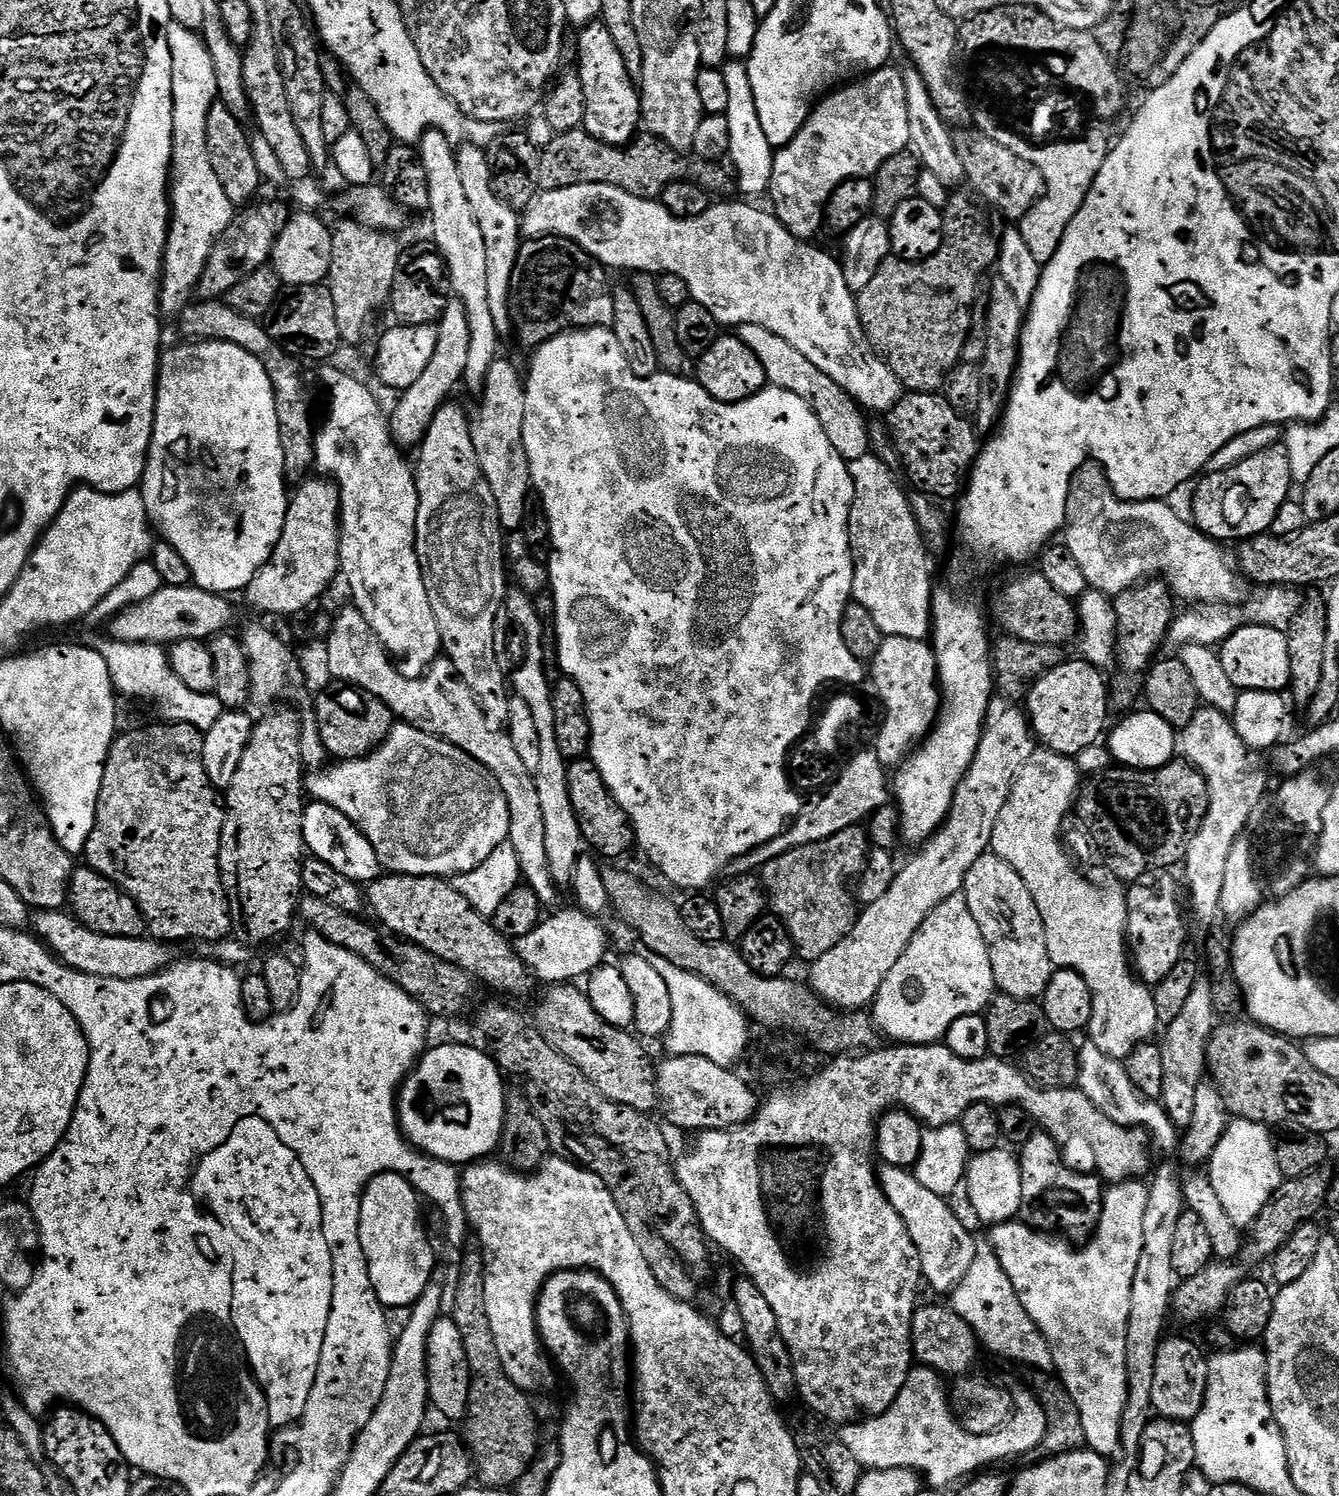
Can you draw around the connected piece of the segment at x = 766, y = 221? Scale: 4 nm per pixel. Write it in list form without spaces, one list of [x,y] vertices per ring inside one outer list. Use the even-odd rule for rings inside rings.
[[[583,184],[582,186],[566,186],[562,190],[550,190],[549,192],[540,192],[537,195],[536,199],[532,201],[530,207],[523,209],[522,212],[522,232],[525,237],[535,238],[537,236],[561,236],[562,238],[566,238],[567,240],[574,241],[578,246],[582,246],[585,250],[588,251],[596,260],[599,260],[601,264],[604,265],[605,268],[609,270],[615,270],[615,268],[629,268],[629,273],[632,274],[663,274],[669,272],[670,274],[678,274],[678,278],[686,278],[686,286],[690,286],[690,294],[692,295],[692,300],[697,304],[701,304],[702,306],[706,306],[706,310],[710,310],[710,314],[714,314],[714,318],[721,324],[721,326],[728,326],[728,324],[733,324],[733,326],[739,326],[742,324],[749,324],[750,326],[766,326],[766,330],[770,330],[774,334],[778,334],[778,338],[786,338],[786,342],[790,342],[790,346],[794,346],[794,350],[798,350],[798,354],[802,354],[806,358],[810,358],[810,362],[814,362],[814,366],[818,366],[818,370],[822,370],[822,374],[826,374],[830,378],[834,378],[834,382],[838,382],[838,386],[842,386],[843,388],[852,395],[853,400],[856,401],[857,404],[860,405],[861,409],[869,410],[868,408],[873,408],[874,411],[880,412],[880,414],[886,414],[890,409],[894,407],[895,404],[900,401],[900,397],[902,395],[902,385],[894,374],[894,370],[890,370],[890,366],[886,363],[885,360],[881,360],[879,356],[876,355],[874,349],[872,349],[868,345],[868,339],[864,336],[864,327],[862,326],[862,322],[860,321],[860,315],[858,314],[858,310],[856,309],[856,296],[854,295],[854,288],[852,292],[852,288],[848,285],[849,277],[846,275],[841,261],[839,259],[836,260],[831,256],[828,252],[823,252],[820,248],[815,248],[815,243],[805,242],[797,238],[796,235],[793,234],[789,228],[784,225],[777,218],[775,214],[771,211],[763,212],[760,208],[755,208],[755,203],[752,202],[744,202],[748,204],[732,204],[736,202],[716,202],[713,203],[710,207],[705,210],[704,213],[700,216],[695,216],[694,218],[690,218],[689,220],[683,220],[682,218],[678,218],[674,214],[670,214],[670,210],[666,210],[666,206],[660,203],[659,199],[655,200],[643,200],[642,198],[638,198],[634,194],[630,194],[626,190],[622,190],[621,188],[615,188],[614,186],[606,186],[605,184]]]

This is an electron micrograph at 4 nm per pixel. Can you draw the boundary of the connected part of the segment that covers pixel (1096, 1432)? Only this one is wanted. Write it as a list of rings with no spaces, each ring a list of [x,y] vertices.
[[[1136,1178],[1113,1183],[1104,1193],[1100,1224],[1083,1246],[1023,1222],[997,1224],[991,1229],[991,1249],[1000,1259],[1002,1270],[1006,1270],[1022,1306],[1040,1327],[1040,1333],[1050,1346],[1055,1375],[1077,1406],[1087,1447],[1105,1458],[1115,1457],[1121,1451],[1122,1418],[1128,1401],[1126,1330],[1130,1318],[1130,1292],[1134,1290],[1138,1258],[1142,1258],[1148,1189],[1147,1183]]]

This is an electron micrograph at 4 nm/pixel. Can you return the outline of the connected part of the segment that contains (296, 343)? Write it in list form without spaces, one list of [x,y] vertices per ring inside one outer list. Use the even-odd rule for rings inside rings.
[[[323,283],[301,284],[289,292],[292,293],[289,296],[287,293],[270,313],[270,319],[266,324],[269,334],[291,356],[303,358],[305,361],[327,361],[342,344],[331,287]]]

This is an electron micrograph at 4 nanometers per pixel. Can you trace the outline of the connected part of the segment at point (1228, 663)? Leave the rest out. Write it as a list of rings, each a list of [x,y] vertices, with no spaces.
[[[1245,623],[1230,638],[1219,645],[1222,670],[1238,690],[1266,690],[1283,693],[1292,683],[1290,678],[1290,646],[1287,635],[1279,628],[1267,628],[1265,624]]]

